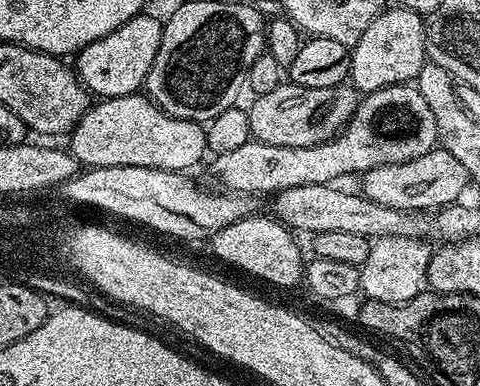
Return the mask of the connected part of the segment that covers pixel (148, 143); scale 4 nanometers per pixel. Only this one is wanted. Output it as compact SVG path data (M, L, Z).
M140 92L106 97L90 104L83 119L68 134L67 141L67 148L78 166L95 169L126 165L189 171L207 153L205 131L198 122L167 115Z

